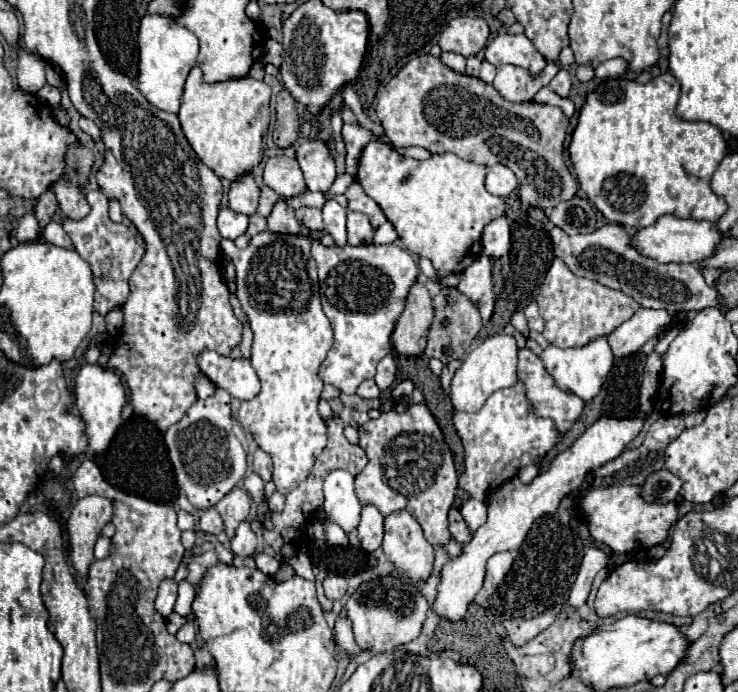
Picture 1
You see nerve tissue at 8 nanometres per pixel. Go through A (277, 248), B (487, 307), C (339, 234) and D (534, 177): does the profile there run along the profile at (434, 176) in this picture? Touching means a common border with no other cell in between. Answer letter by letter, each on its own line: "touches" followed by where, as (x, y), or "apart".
A: apart
B: touches (471, 263)
C: apart
D: touches (461, 158)

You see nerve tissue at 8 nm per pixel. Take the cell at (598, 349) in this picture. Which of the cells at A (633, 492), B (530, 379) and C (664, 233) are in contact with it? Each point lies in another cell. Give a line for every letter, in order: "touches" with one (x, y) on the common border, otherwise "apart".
A: apart
B: touches (555, 383)
C: apart

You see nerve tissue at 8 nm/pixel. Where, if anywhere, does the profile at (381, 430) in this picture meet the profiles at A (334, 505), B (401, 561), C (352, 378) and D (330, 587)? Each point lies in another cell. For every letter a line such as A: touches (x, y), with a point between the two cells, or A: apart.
A: touches (356, 494)
B: touches (415, 520)
C: apart
D: apart

